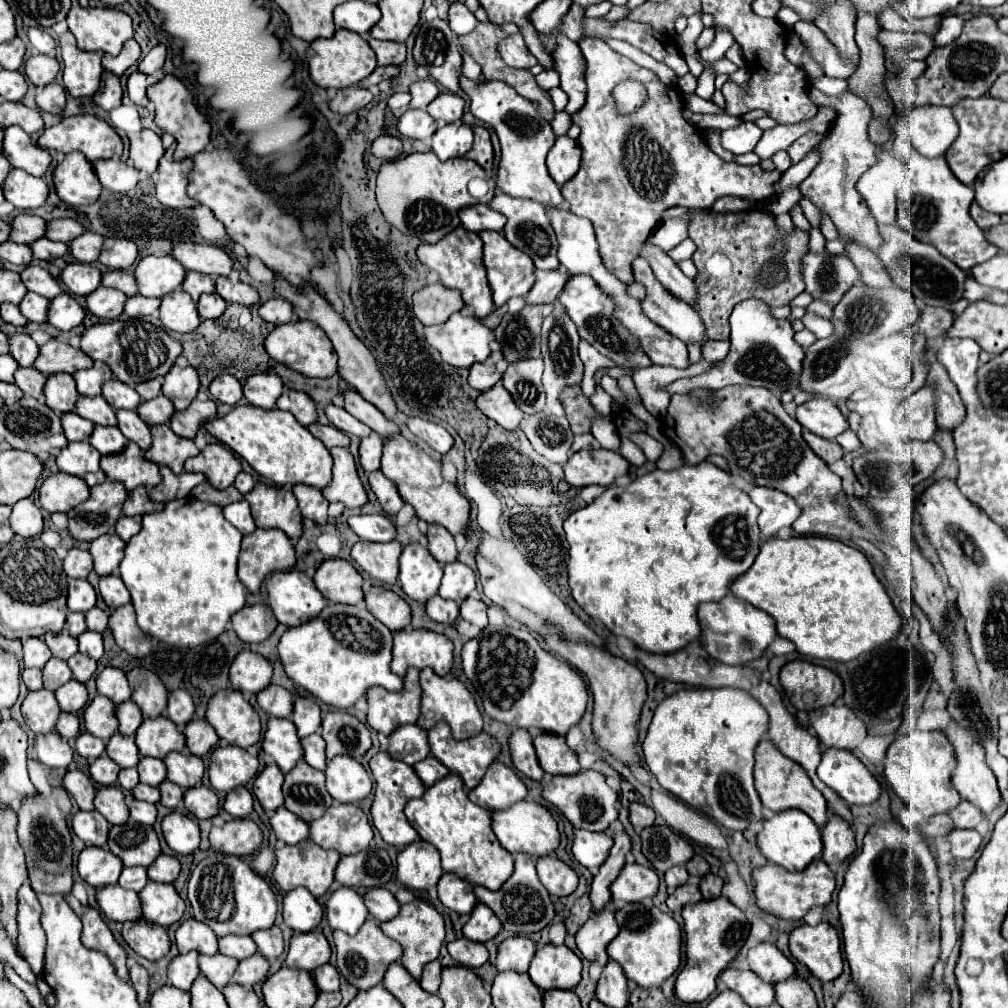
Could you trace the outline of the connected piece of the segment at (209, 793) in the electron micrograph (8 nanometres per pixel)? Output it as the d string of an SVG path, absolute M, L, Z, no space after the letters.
M197 785L197 787L191 787L189 791L185 791L185 807L189 809L189 813L193 817L209 819L219 813L219 799L213 789L209 789L205 785Z

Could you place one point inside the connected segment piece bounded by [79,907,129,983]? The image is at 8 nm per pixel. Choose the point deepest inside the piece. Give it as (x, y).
(96, 935)

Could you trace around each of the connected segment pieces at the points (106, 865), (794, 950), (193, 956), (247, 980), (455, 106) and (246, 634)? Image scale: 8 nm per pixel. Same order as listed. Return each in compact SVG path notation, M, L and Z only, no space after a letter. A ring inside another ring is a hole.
M85 847L79 855L77 869L83 881L95 889L101 889L109 883L117 883L123 863L105 847Z
M827 921L811 927L807 923L795 927L789 935L791 955L809 967L819 981L833 981L843 971L843 955L835 927Z
M185 953L185 955L177 955L171 963L169 963L169 969L167 969L167 983L177 987L177 989L183 989L183 991L189 991L195 977L199 975L199 965L197 965L197 955L199 953Z
M255 953L243 961L239 961L239 967L233 975L233 981L243 985L243 987L253 987L255 983L259 981L265 981L267 977L267 971L269 971L269 963L263 955Z
M441 93L439 97L435 97L435 101L429 103L427 113L429 113L435 121L439 121L441 125L445 125L445 123L459 121L461 115L463 115L463 107L465 107L465 101L463 101L459 95Z
M247 605L231 617L237 637L249 645L265 641L277 627L269 605Z

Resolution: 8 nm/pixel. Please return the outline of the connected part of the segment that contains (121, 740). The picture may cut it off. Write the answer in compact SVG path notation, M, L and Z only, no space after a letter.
M115 733L109 741L107 741L107 755L119 765L119 767L137 767L141 755L139 749L135 745L133 737L125 737L121 733Z

